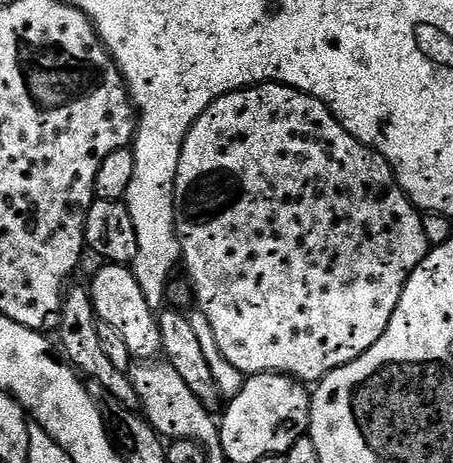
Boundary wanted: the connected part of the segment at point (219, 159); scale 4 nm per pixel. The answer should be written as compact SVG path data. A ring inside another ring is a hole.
M267 83L251 85L235 93L224 95L212 102L196 119L182 144L178 174L174 184L174 225L178 228L178 241L182 244L181 264L190 276L192 297L198 300L197 312L202 313L216 335L220 355L244 375L255 373L285 373L303 383L317 383L332 371L352 363L388 327L396 303L416 267L426 258L428 246L422 213L406 197L406 192L394 178L394 169L375 149L357 141L332 115L324 102L312 95L301 93L290 85Z

